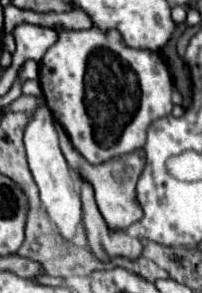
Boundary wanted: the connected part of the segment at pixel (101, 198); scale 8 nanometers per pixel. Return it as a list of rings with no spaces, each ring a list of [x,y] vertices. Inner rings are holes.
[[[61,135],[61,151],[71,167],[71,171],[83,179],[87,179],[93,189],[95,189],[95,201],[99,205],[99,211],[103,213],[107,225],[111,229],[127,229],[131,223],[139,221],[143,217],[143,209],[137,201],[137,193],[135,193],[135,185],[137,185],[137,179],[145,167],[145,151],[143,149],[137,149],[135,153],[131,155],[125,155],[125,157],[119,157],[119,159],[111,159],[107,163],[101,163],[101,165],[91,165],[87,163],[71,145],[69,137],[67,135]]]

